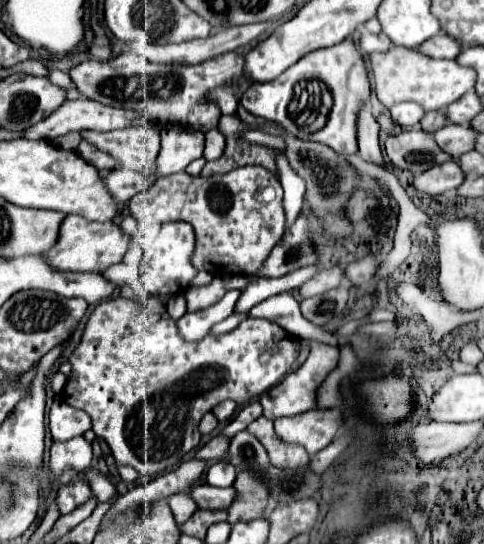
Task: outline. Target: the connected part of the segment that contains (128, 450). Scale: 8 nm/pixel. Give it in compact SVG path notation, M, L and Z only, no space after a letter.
M116 296L116 298L110 298L110 300L100 302L94 308L94 312L90 314L88 324L86 324L86 328L82 332L82 338L80 338L78 346L68 356L68 362L72 364L72 372L68 374L68 380L66 380L66 386L64 386L64 392L62 392L62 400L66 404L74 406L74 408L84 410L92 418L92 430L96 432L96 436L100 436L100 438L104 438L108 442L108 446L110 446L110 450L112 450L112 454L114 454L114 458L116 458L118 464L134 466L142 476L156 476L156 474L160 474L164 470L170 470L170 468L178 466L184 460L184 456L198 446L198 442L200 442L198 422L200 422L200 418L206 412L210 412L214 406L218 406L226 398L232 398L238 404L242 404L242 402L246 402L246 400L250 400L254 396L260 396L262 392L266 392L274 384L278 384L288 374L288 370L292 368L292 364L296 360L296 338L292 338L276 322L270 322L270 320L264 320L264 318L248 318L236 330L232 330L228 334L208 336L208 338L204 338L198 344L188 344L188 342L184 342L184 340L178 338L174 320L171 318L160 318L157 322L148 322L148 315L145 307L128 298L122 298L122 296Z

